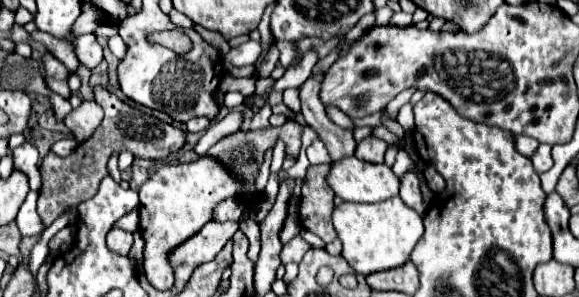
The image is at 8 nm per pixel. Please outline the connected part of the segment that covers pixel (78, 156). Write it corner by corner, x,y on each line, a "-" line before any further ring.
106,87
94,89
96,103
104,109
104,121
96,129
96,133
80,143
68,157
56,157
54,153
48,153
40,163
42,173
42,189
38,197
38,211
46,225
50,225
66,207
78,205
90,197
96,195
100,181
108,175
106,163
112,151
132,151
134,157
142,159
164,159
170,153
176,153
184,145
184,133
178,127
172,127
168,123
162,123
130,105
126,105
122,99
118,99
112,91

